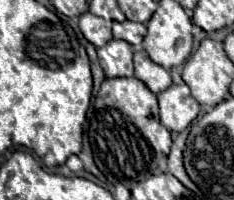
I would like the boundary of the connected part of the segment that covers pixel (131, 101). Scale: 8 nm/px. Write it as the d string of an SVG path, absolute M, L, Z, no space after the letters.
M137 78L103 80L89 114L87 136L95 164L111 184L125 180L139 182L151 174L157 174L159 162L167 158L171 148L171 134L159 122L157 96Z

